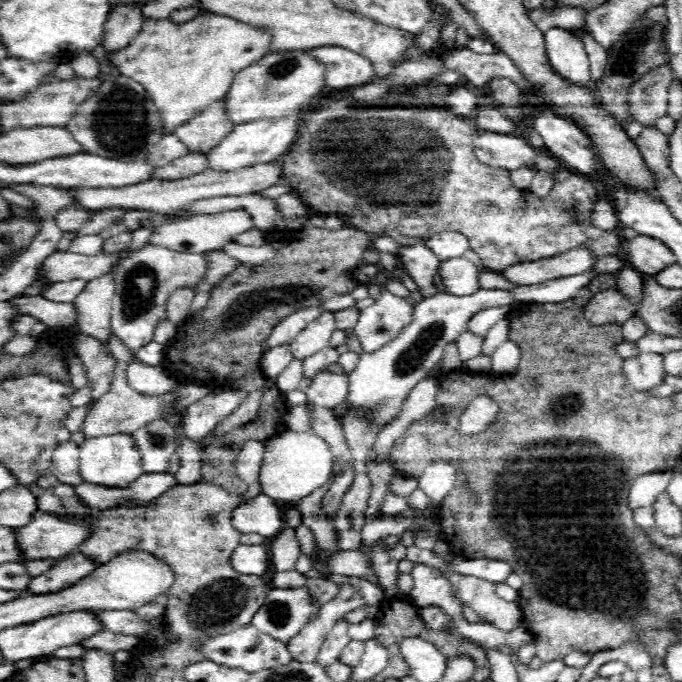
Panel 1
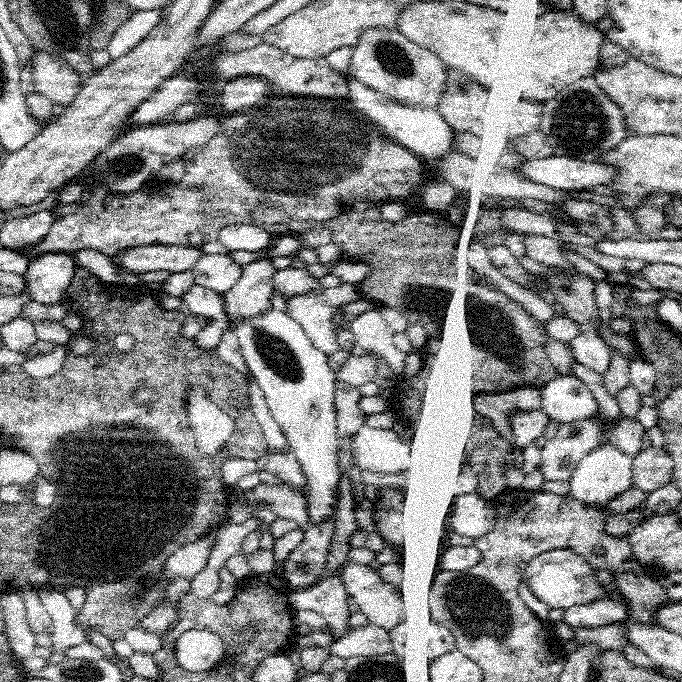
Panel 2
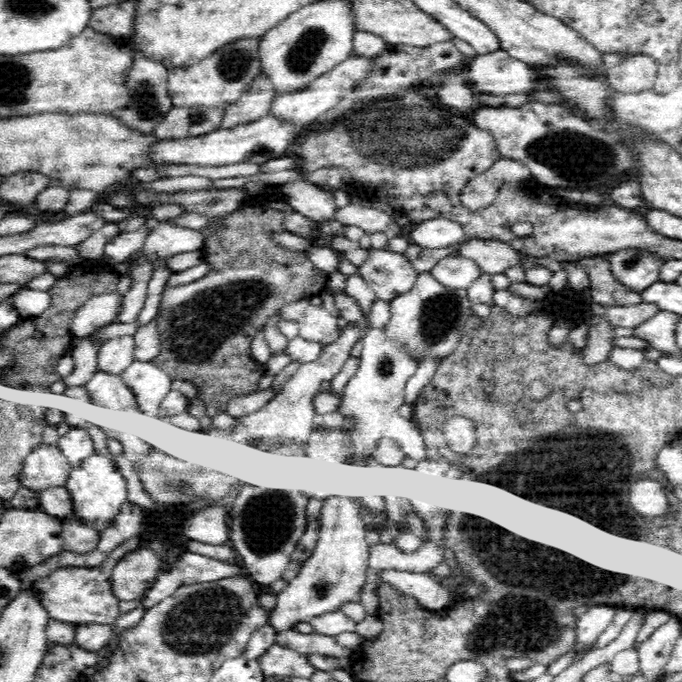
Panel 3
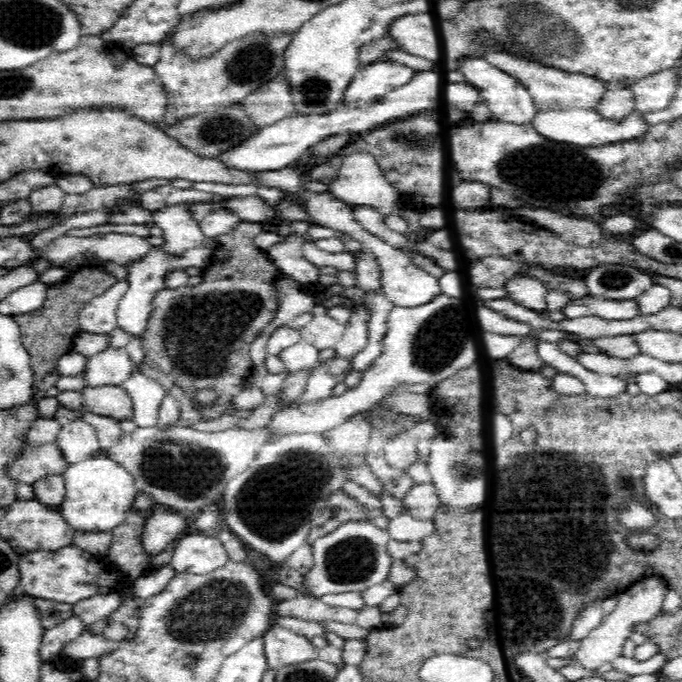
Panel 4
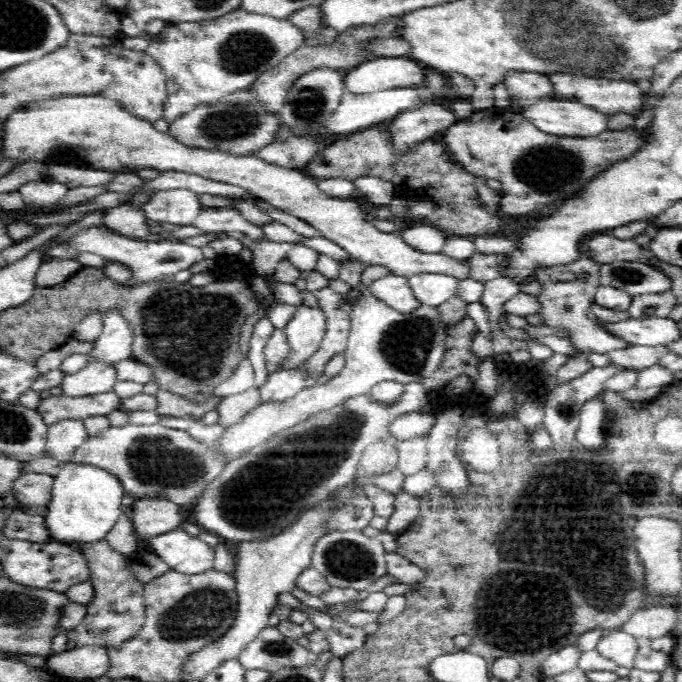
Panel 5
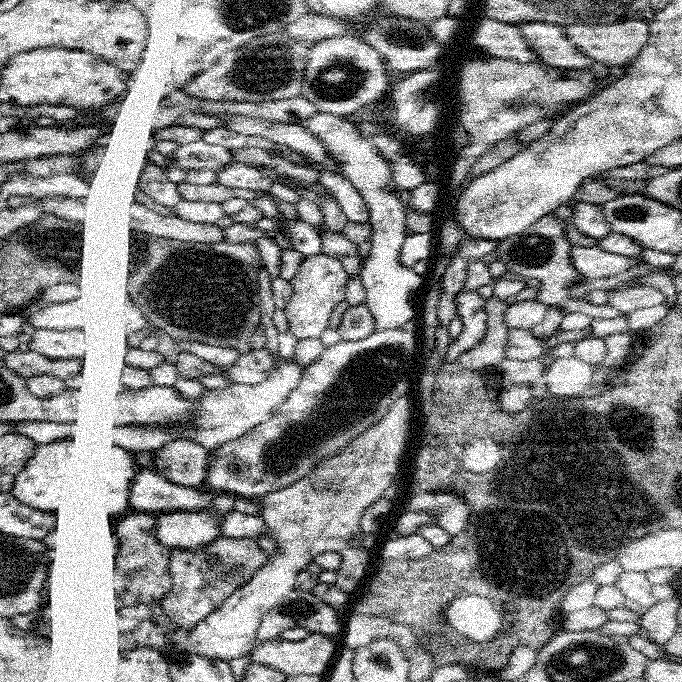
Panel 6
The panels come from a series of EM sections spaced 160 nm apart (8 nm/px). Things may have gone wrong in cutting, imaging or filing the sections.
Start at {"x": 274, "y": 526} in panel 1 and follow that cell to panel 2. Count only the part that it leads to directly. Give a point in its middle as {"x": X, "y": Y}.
{"x": 473, "y": 517}

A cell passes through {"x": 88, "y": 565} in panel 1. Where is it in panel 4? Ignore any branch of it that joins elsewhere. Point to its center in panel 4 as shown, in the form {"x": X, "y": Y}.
{"x": 16, "y": 630}

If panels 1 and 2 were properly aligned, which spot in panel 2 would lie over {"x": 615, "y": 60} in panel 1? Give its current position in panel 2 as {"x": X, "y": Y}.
{"x": 79, "y": 43}

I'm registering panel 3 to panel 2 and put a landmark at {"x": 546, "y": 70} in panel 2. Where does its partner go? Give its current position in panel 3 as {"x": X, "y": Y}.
{"x": 173, "y": 50}

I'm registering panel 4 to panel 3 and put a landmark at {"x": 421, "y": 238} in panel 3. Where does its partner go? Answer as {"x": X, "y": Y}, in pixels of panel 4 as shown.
{"x": 439, "y": 250}

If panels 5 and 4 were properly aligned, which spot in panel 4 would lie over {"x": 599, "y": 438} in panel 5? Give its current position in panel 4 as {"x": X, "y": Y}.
{"x": 578, "y": 440}

